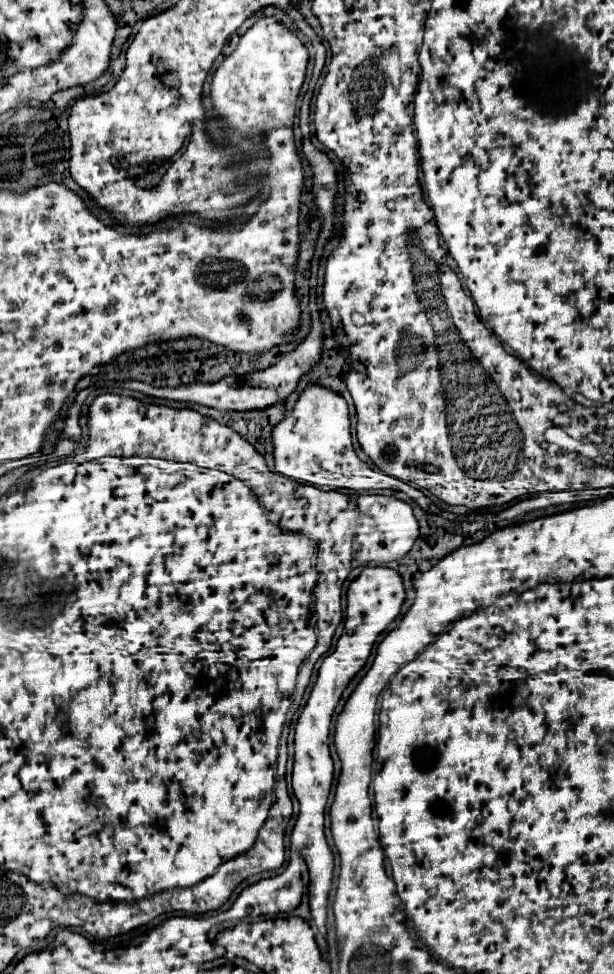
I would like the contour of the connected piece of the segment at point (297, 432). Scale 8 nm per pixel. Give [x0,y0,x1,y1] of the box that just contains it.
[273,385,433,513]

